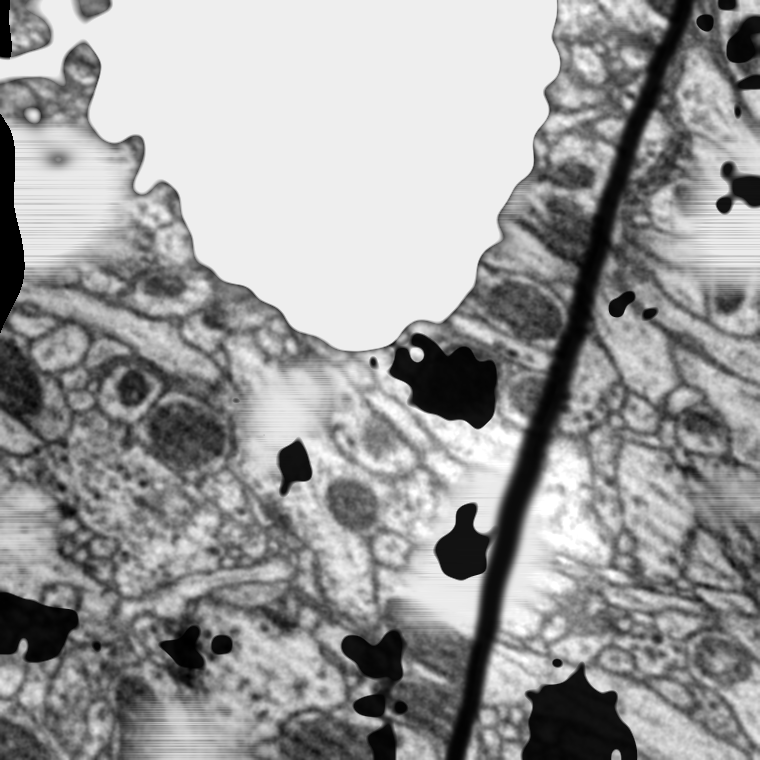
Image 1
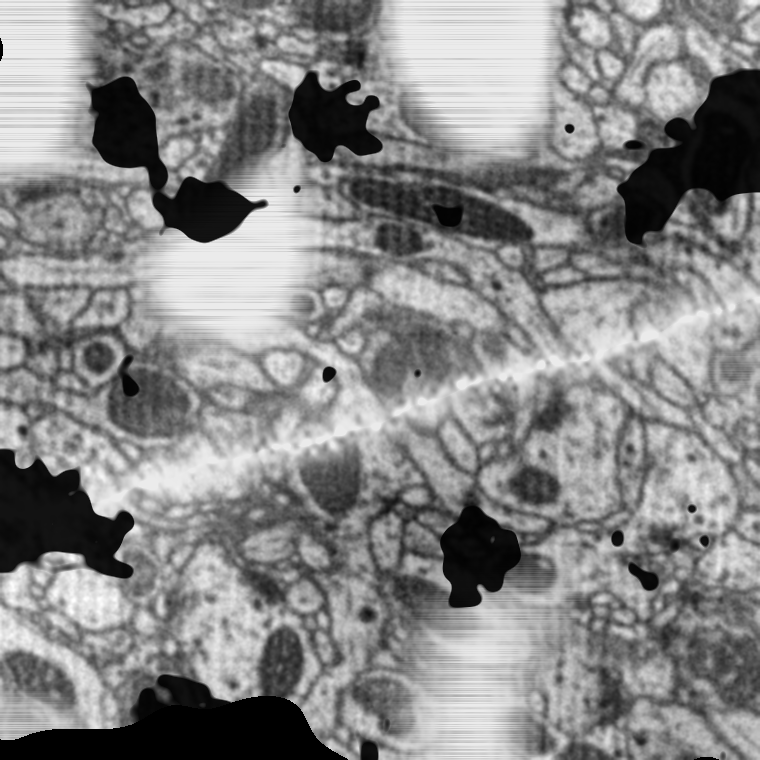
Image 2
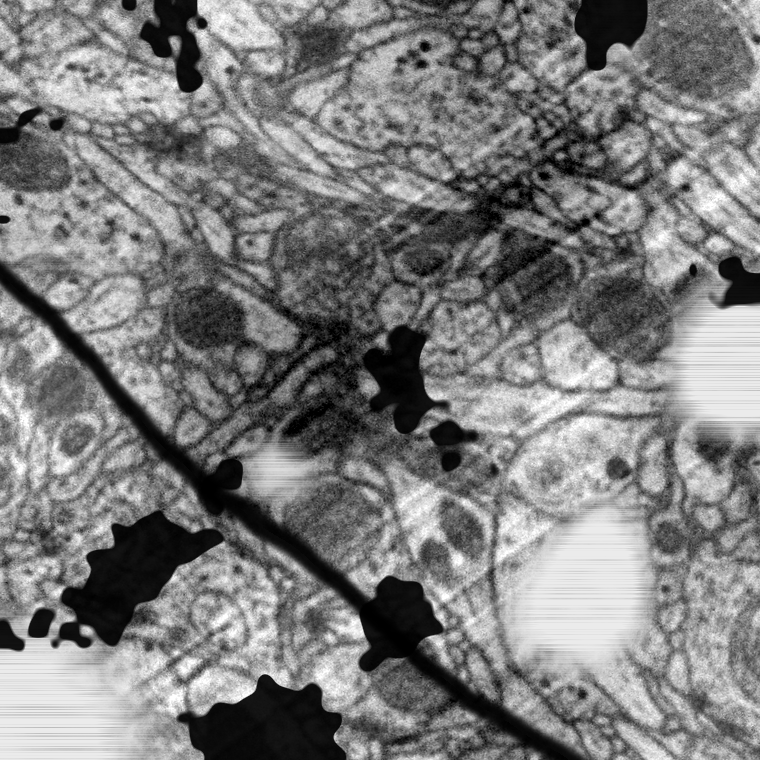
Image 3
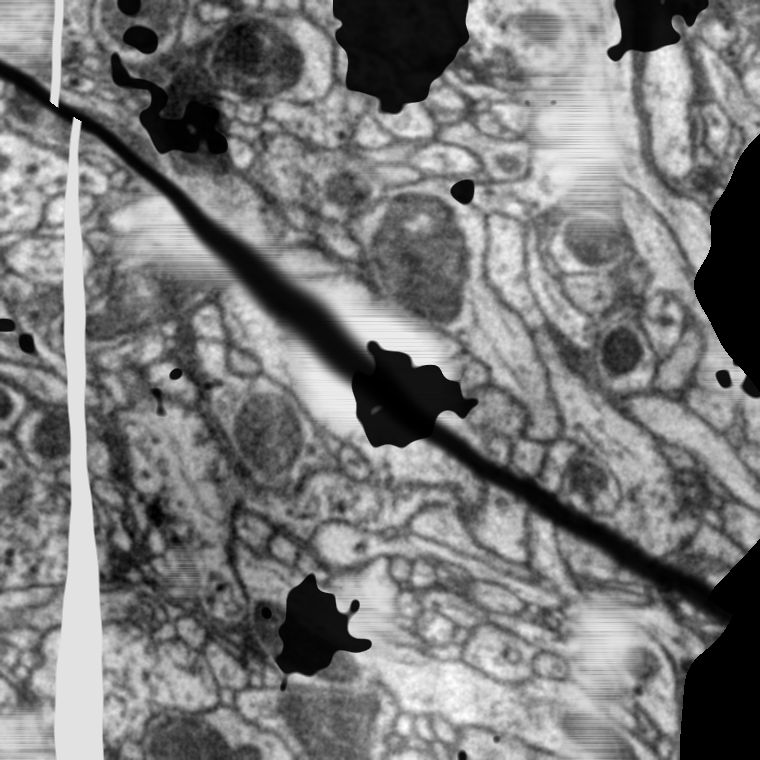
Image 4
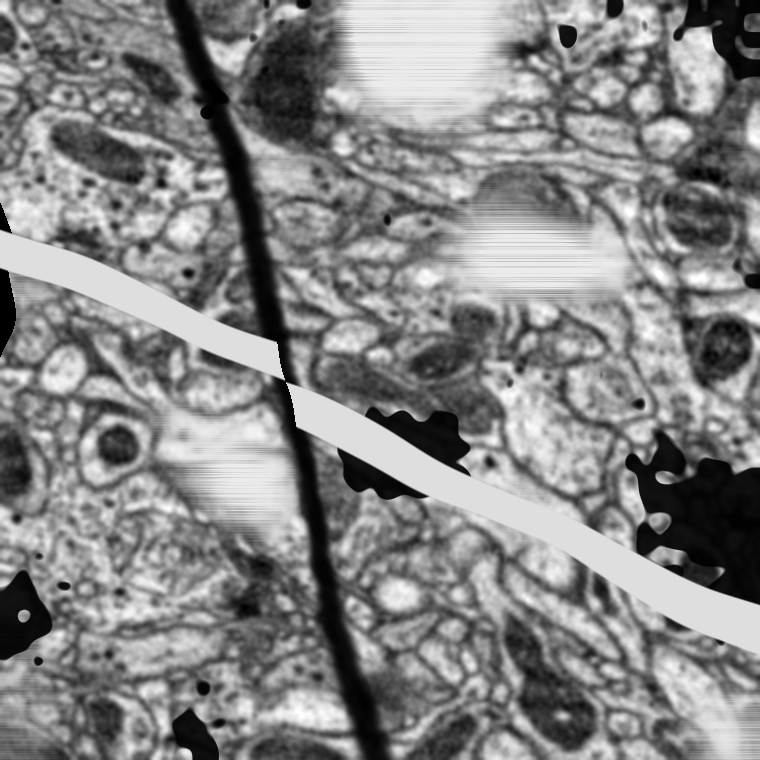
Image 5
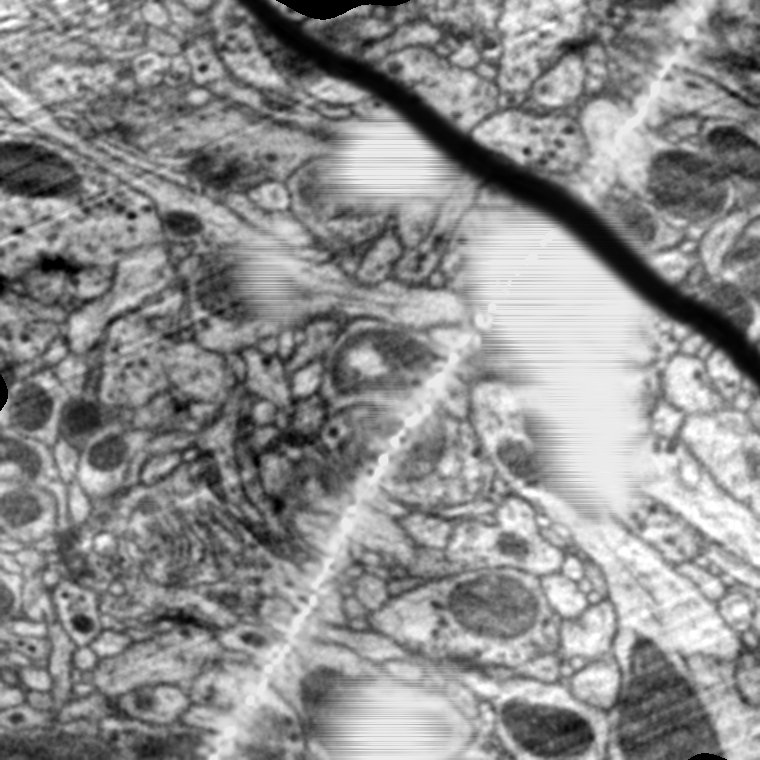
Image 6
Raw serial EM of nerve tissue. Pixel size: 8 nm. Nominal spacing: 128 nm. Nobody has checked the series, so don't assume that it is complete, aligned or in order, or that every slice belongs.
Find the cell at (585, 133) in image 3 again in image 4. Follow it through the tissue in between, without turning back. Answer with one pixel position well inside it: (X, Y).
(515, 27)

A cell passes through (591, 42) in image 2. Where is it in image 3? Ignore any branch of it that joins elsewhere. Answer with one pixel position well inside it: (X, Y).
(628, 146)

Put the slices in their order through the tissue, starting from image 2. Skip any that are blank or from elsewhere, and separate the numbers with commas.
2, 1, 4, 5, 6, 3

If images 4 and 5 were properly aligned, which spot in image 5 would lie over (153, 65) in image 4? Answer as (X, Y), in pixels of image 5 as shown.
(244, 59)

